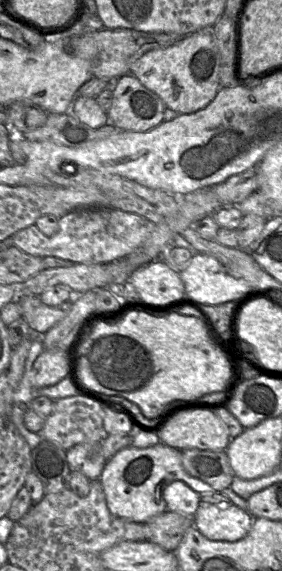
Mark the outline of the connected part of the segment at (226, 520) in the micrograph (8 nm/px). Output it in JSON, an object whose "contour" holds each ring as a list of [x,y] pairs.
{"contour":[[[200,500],[193,524],[211,541],[236,542],[249,533],[254,524],[254,517],[234,505],[219,508]]]}

